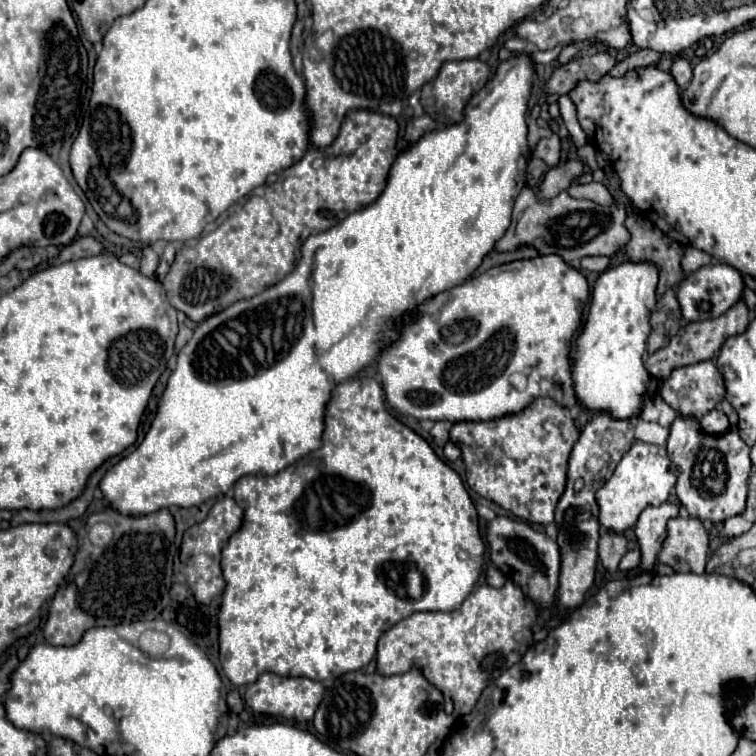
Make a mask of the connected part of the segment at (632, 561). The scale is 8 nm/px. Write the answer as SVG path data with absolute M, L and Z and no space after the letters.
M634 549L634 551L628 551L628 553L622 557L622 561L620 561L618 569L620 569L622 573L626 573L626 571L630 571L630 569L638 567L638 565L640 565L640 551L638 551L638 549Z

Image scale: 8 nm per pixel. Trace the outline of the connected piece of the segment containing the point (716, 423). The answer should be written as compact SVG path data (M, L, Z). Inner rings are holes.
M712 409L712 411L708 411L708 415L702 417L700 425L702 425L702 429L706 433L720 435L720 433L724 433L728 429L728 417L720 409Z

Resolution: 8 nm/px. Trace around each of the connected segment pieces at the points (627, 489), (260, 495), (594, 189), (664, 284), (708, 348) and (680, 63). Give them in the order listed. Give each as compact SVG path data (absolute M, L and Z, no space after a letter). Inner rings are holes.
M634 441L632 447L624 453L622 461L614 469L612 477L596 491L596 501L600 507L600 523L616 533L622 533L630 529L640 511L648 505L662 505L672 487L676 485L676 473L672 467L672 461L666 455L666 449L660 445L650 445L644 441Z
M354 377L354 379L348 379L348 381L342 381L338 383L334 389L332 389L332 397L328 401L328 407L326 407L326 415L324 415L324 421L326 421L326 427L324 427L324 433L322 433L322 447L316 449L312 453L312 457L308 459L302 459L298 461L296 465L290 465L288 469L276 473L276 475L248 475L248 477L242 477L236 485L234 485L234 499L240 503L240 507L244 509L244 519L242 519L242 525L240 529L230 537L230 541L224 547L222 551L222 575L224 575L224 581L226 581L226 589L224 589L224 595L222 595L222 603L220 603L220 613L218 613L218 629L220 629L220 635L218 635L218 643L220 643L220 665L226 673L226 677L234 683L234 685L248 685L248 683L254 683L258 679L258 675L262 675L264 671L268 673L276 673L276 675L282 675L282 677L308 677L312 681L324 681L324 679L330 679L330 677L336 677L336 675L342 675L344 671L356 671L364 665L368 665L374 655L376 655L376 643L378 643L378 637L388 631L392 625L396 625L398 621L410 617L412 613L416 611L454 611L460 607L460 603L468 597L468 593L474 589L474 583L480 575L480 569L482 569L482 559L484 559L484 553L486 550L485 540L480 534L478 527L478 513L474 509L474 503L472 499L468 497L458 473L454 469L450 469L444 461L440 461L436 457L436 453L432 451L432 447L420 437L416 435L414 431L410 431L406 425L398 423L384 407L384 391L380 387L380 383L376 379L370 379L370 377ZM410 563L416 565L416 571L422 575L422 585L424 585L424 591L418 599L412 599L408 595L408 589L406 589L406 573L408 573L408 567Z
M592 181L592 183L586 183L586 185L574 183L574 185L570 185L568 193L570 193L572 197L576 197L576 199L590 199L590 201L600 203L600 205L604 205L604 207L610 207L610 205L614 203L610 191L608 191L602 183L594 183L594 181Z
M628 215L624 227L630 233L630 241L624 245L626 259L632 263L654 263L660 269L660 283L656 287L658 297L664 295L668 287L676 287L682 279L680 259L684 247L666 237L642 215Z
M740 299L736 305L732 305L724 315L716 317L716 319L708 319L708 321L698 321L698 323L688 323L686 327L682 327L672 341L666 347L660 347L658 351L654 351L652 355L648 355L646 359L646 369L650 371L650 375L654 379L666 379L670 375L672 369L676 367L684 367L684 365L692 365L692 363L700 363L706 359L712 359L722 343L732 337L742 333L748 327L748 307L744 303L744 299Z
M676 59L672 63L672 67L670 67L670 75L674 77L674 81L676 81L676 85L680 89L686 89L690 79L692 79L692 66L690 62L686 61L686 59Z

